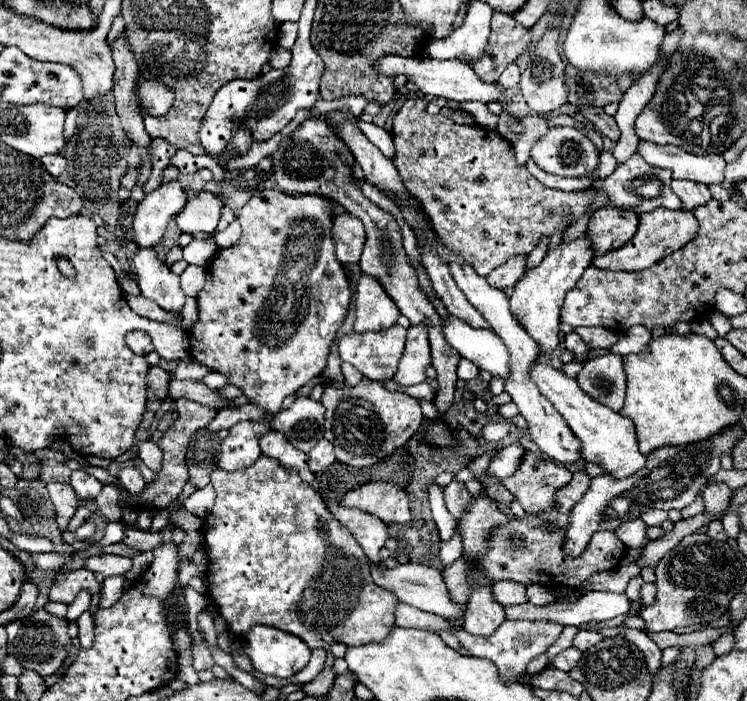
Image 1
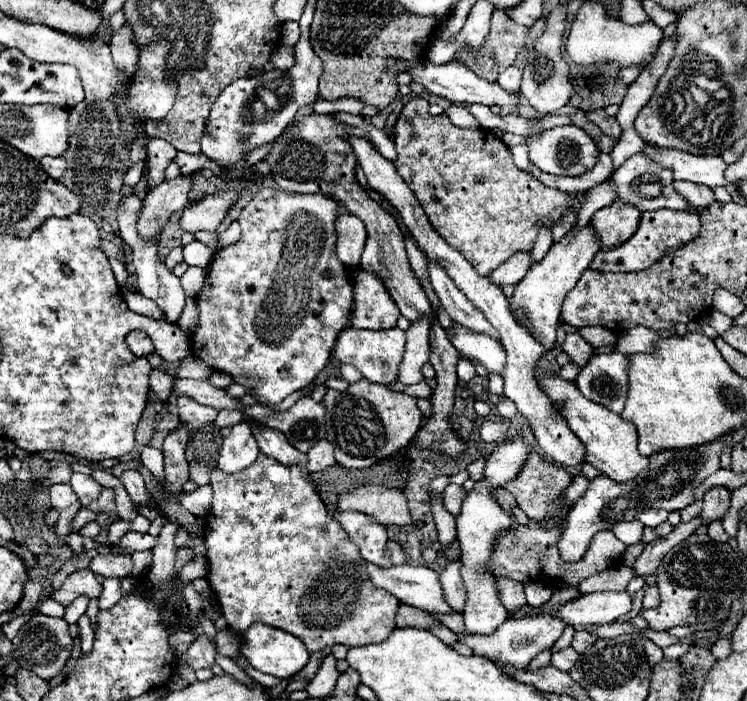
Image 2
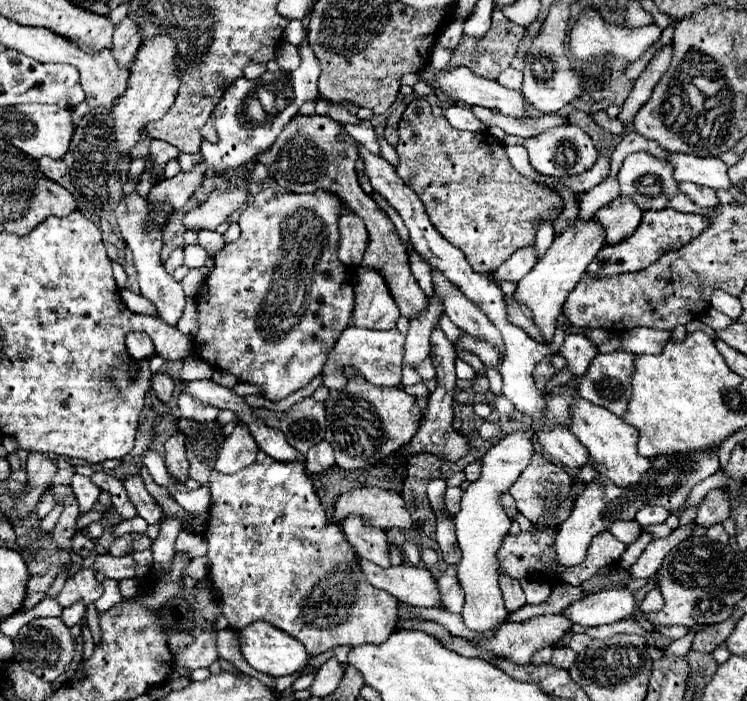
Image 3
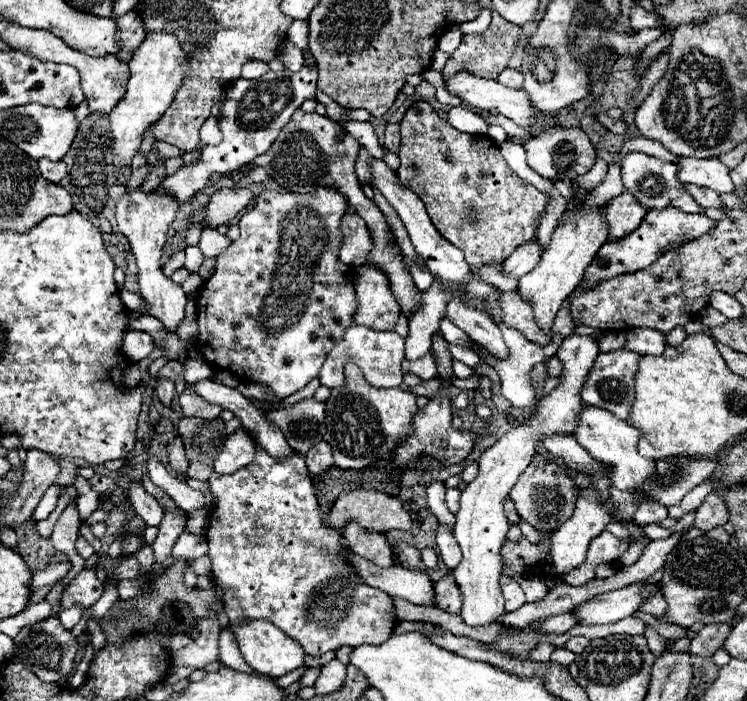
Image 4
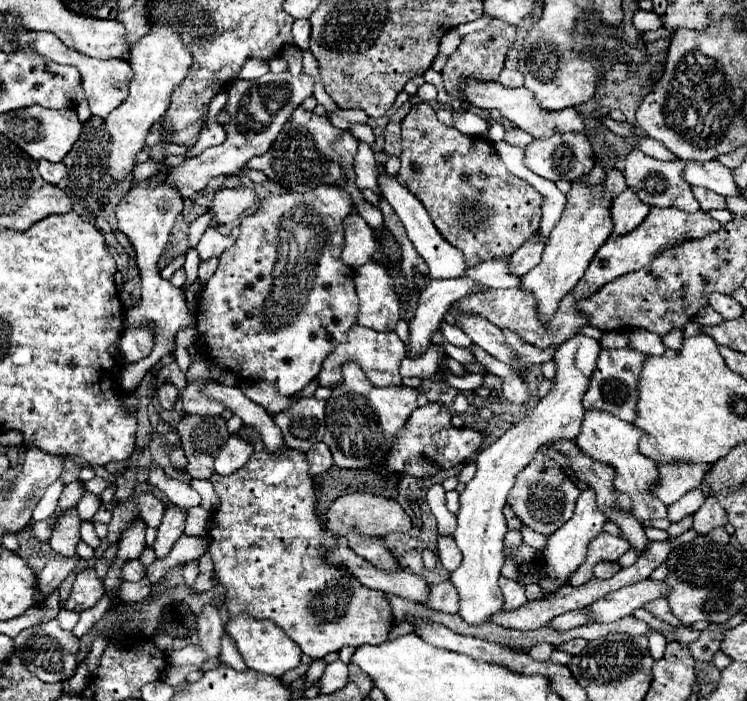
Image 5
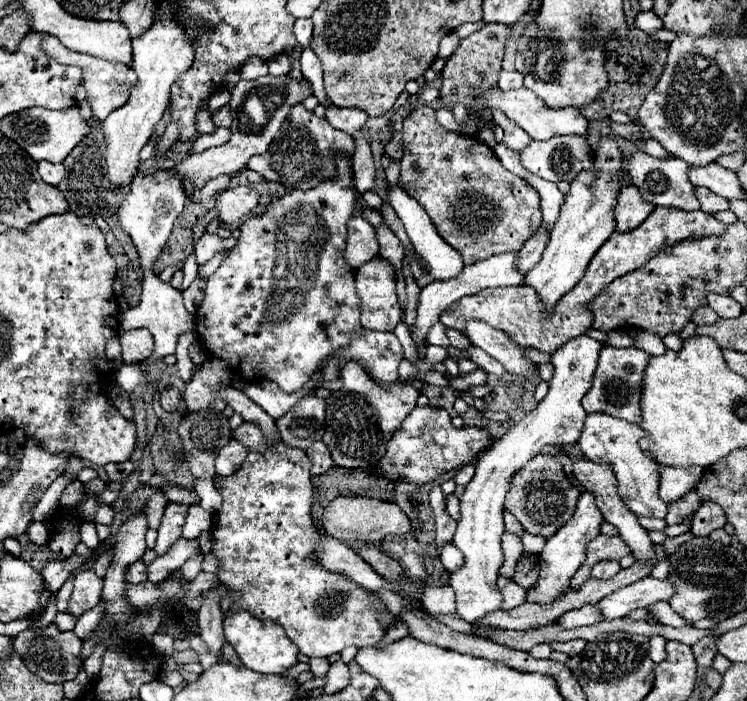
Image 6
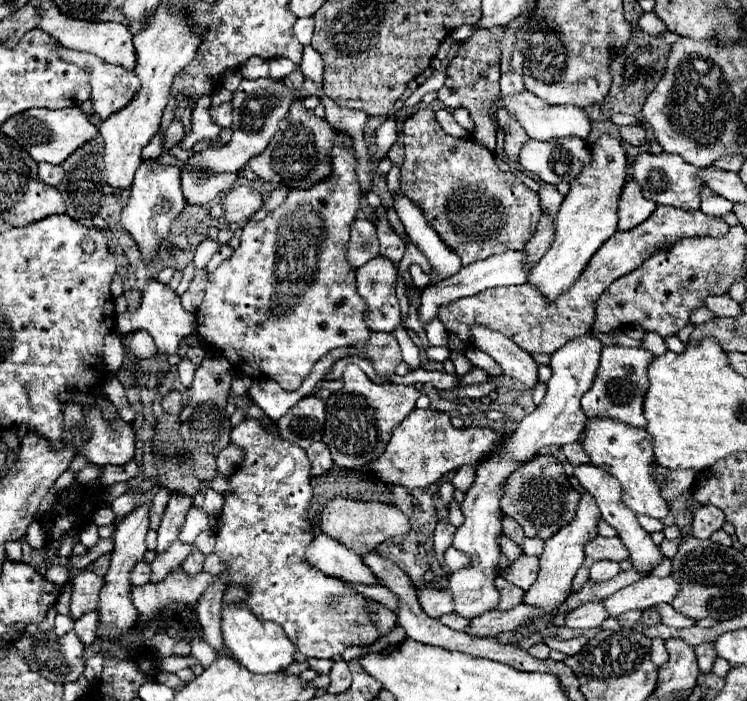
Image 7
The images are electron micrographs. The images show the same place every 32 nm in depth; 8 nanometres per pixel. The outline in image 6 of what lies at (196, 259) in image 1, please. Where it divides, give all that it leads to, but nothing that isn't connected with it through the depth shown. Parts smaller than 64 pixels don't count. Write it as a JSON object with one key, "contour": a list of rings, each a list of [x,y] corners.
{"contour":[[[194,252],[186,258],[182,270],[184,270],[184,282],[182,282],[180,290],[186,290],[196,280],[196,276],[198,276],[198,262],[196,262],[196,254]]]}

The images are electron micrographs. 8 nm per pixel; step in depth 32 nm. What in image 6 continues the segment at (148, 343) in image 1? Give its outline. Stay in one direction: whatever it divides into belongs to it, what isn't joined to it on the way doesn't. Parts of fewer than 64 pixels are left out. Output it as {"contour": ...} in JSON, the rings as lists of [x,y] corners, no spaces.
{"contour":[[[144,328],[120,332],[122,344],[122,358],[124,362],[140,362],[152,354],[152,334],[144,332]]]}

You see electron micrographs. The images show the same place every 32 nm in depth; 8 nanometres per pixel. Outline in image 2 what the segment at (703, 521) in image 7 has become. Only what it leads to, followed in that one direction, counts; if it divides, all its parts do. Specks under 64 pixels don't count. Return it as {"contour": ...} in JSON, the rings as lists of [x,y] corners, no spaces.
{"contour":[[[714,486],[710,490],[706,490],[704,498],[702,498],[702,512],[700,518],[704,518],[706,524],[710,524],[712,520],[720,520],[730,506],[730,488],[726,486]]]}

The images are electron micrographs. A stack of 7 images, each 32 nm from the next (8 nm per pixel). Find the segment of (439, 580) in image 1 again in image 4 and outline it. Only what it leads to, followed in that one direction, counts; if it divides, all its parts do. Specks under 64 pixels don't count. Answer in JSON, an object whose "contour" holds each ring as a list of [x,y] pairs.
{"contour":[[[348,552],[348,558],[356,566],[364,582],[370,584],[372,588],[380,588],[390,596],[408,600],[418,606],[434,604],[434,582],[424,570],[410,570],[400,564],[390,568],[380,568],[354,552]]]}

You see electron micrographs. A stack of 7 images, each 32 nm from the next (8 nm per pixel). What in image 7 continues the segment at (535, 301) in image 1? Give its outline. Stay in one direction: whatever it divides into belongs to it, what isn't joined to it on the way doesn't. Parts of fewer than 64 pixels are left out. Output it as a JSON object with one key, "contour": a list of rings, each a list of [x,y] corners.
{"contour":[[[600,136],[592,146],[592,162],[588,168],[576,176],[576,180],[570,182],[570,192],[566,194],[558,218],[554,220],[554,240],[548,248],[548,252],[542,256],[542,260],[530,270],[528,282],[534,284],[542,296],[546,296],[548,302],[554,302],[562,292],[572,288],[570,284],[576,282],[586,264],[590,262],[590,256],[618,230],[618,198],[622,192],[622,186],[626,184],[628,168],[626,168],[626,154],[620,146],[620,140],[614,136]]]}

